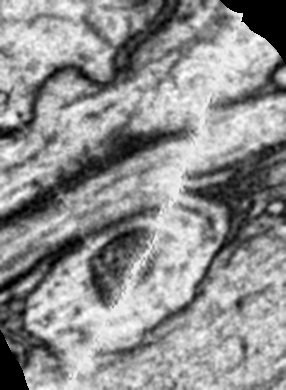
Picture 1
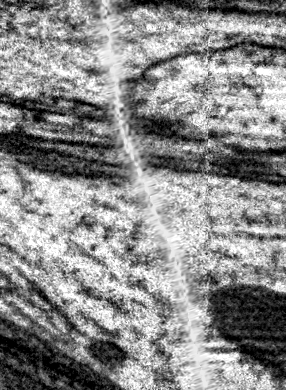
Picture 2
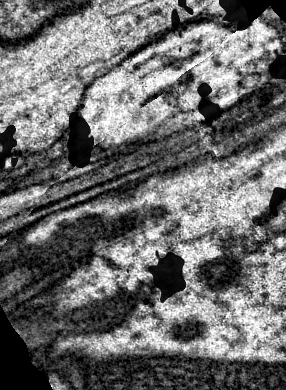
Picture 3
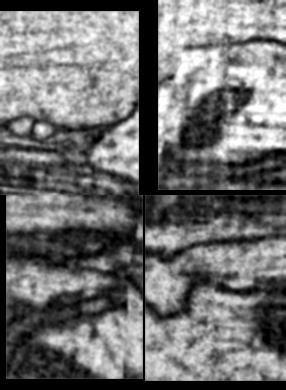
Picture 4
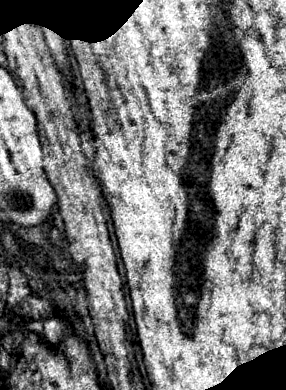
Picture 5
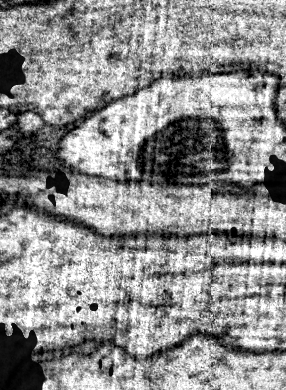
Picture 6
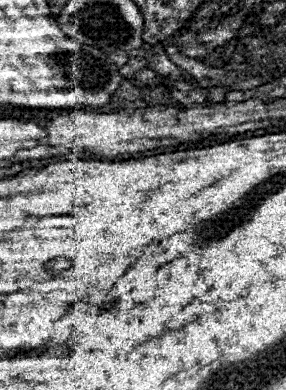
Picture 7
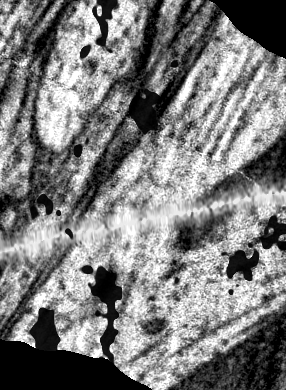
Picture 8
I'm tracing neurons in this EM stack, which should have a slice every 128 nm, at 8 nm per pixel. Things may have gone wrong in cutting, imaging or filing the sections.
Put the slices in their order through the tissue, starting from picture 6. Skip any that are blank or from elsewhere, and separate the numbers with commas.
6, 1, 4, 3, 2, 8, 5, 7

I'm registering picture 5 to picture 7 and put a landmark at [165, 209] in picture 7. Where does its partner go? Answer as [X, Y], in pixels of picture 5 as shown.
[165, 211]

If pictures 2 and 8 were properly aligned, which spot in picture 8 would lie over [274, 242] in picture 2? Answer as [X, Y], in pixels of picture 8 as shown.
[244, 100]

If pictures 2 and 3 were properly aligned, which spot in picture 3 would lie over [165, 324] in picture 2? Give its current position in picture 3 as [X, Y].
[227, 280]

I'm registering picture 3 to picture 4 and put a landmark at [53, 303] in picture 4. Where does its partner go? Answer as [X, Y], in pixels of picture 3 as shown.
[123, 321]

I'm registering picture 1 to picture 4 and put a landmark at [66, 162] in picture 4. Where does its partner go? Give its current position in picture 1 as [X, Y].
[234, 204]

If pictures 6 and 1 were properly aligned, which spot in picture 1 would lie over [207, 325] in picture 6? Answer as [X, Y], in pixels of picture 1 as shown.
[22, 118]

